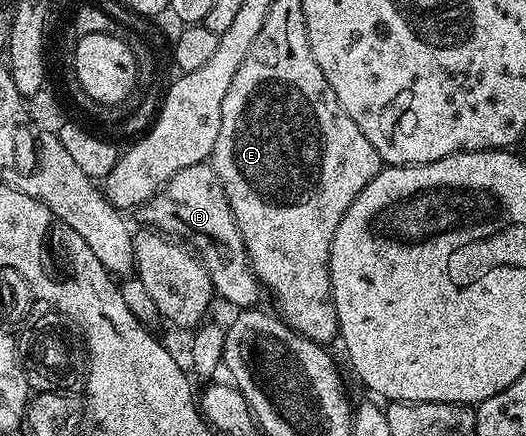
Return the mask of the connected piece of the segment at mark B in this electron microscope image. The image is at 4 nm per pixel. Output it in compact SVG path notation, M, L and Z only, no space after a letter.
M210 163L185 166L185 170L173 174L166 186L143 205L141 215L147 223L144 225L178 238L199 257L199 261L207 267L211 287L218 299L220 296L235 310L250 309L258 305L255 303L259 299L264 299L265 289L251 268L247 247L243 244L237 222L225 198L223 183L211 169Z

